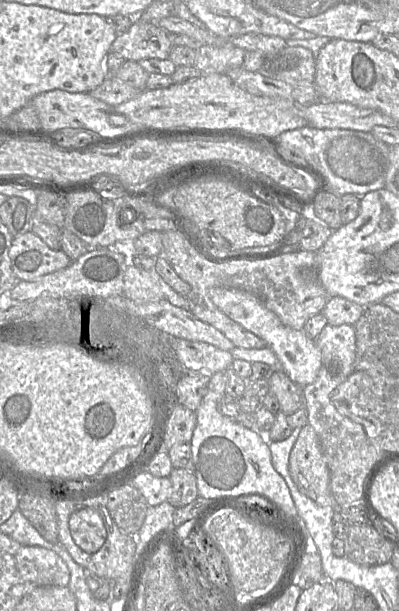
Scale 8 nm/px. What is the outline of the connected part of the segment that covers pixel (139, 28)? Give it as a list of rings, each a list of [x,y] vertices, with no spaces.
[[[134,19],[132,26],[127,32],[117,35],[111,45],[110,52],[118,54],[125,61],[139,62],[144,59],[168,59],[172,48],[173,44],[168,32],[158,25]]]

